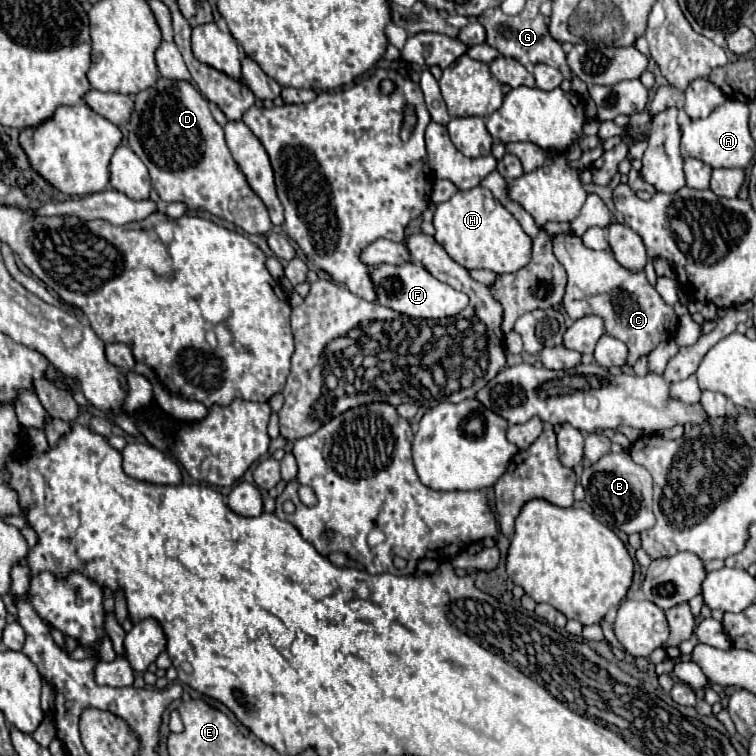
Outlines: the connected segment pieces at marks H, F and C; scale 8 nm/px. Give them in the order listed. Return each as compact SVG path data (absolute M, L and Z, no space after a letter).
M482 186L458 190L450 200L438 204L434 212L434 228L434 238L444 246L448 256L466 270L488 268L496 274L516 272L526 266L532 256L532 238L498 200L494 206L492 192Z
M408 262L402 266L394 264L382 264L378 268L372 268L372 280L376 286L378 302L382 306L388 306L400 314L412 316L412 318L446 318L446 316L456 316L468 306L468 296L460 290L454 290L450 284L440 282L434 278L430 272L426 272L424 266Z
M558 234L552 238L552 244L554 256L566 268L568 274L564 302L586 300L596 294L606 294L610 298L604 310L596 314L604 318L606 334L622 340L628 346L626 366L632 366L642 354L650 354L662 340L670 340L676 334L678 316L674 308L662 300L656 288L646 280L644 272L624 268L614 260L612 252L596 252L586 248L576 234Z

